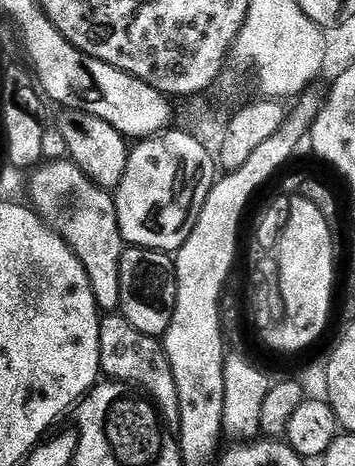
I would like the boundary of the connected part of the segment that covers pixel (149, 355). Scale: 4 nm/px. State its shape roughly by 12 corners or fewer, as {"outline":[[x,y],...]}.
{"outline":[[118,313],[99,321],[108,380],[150,396],[178,432],[177,381],[164,344]]}

